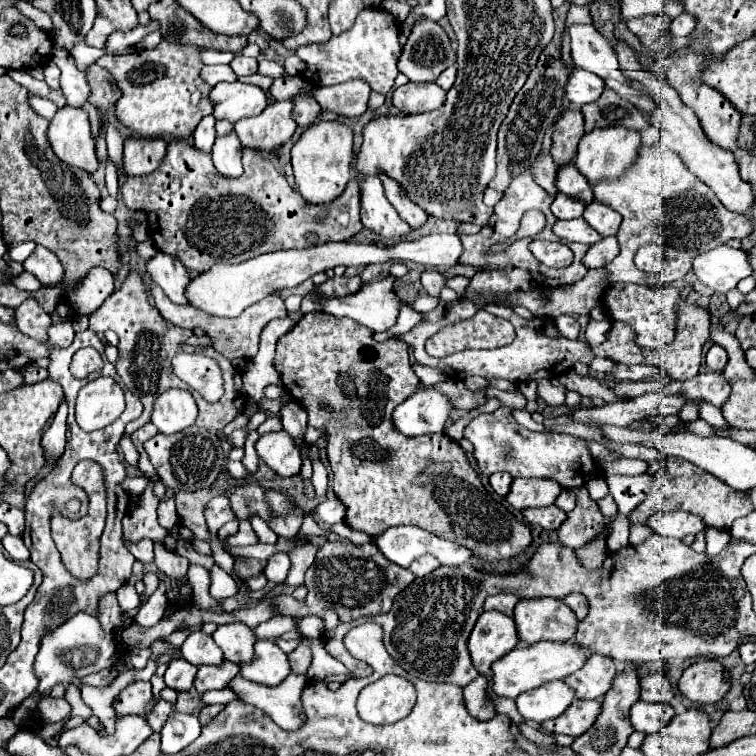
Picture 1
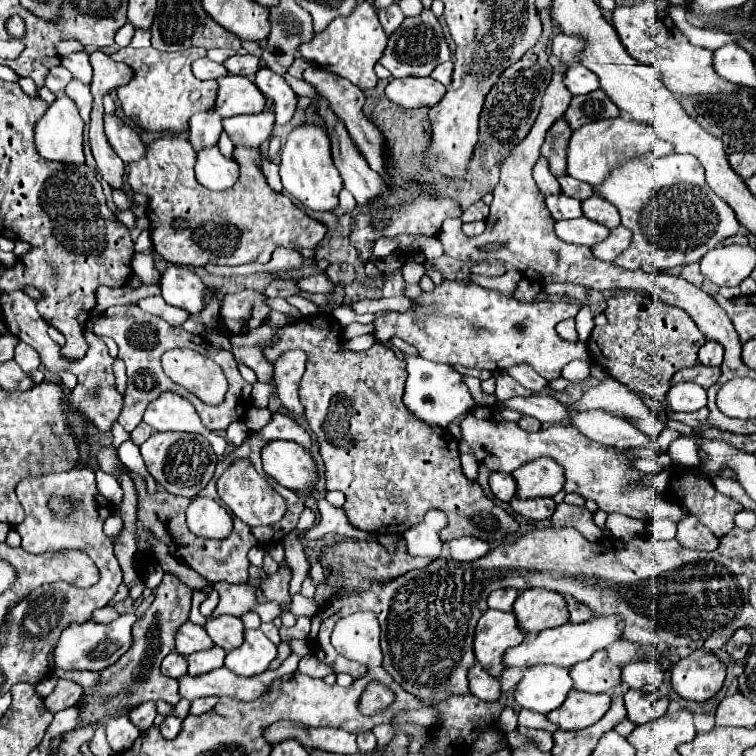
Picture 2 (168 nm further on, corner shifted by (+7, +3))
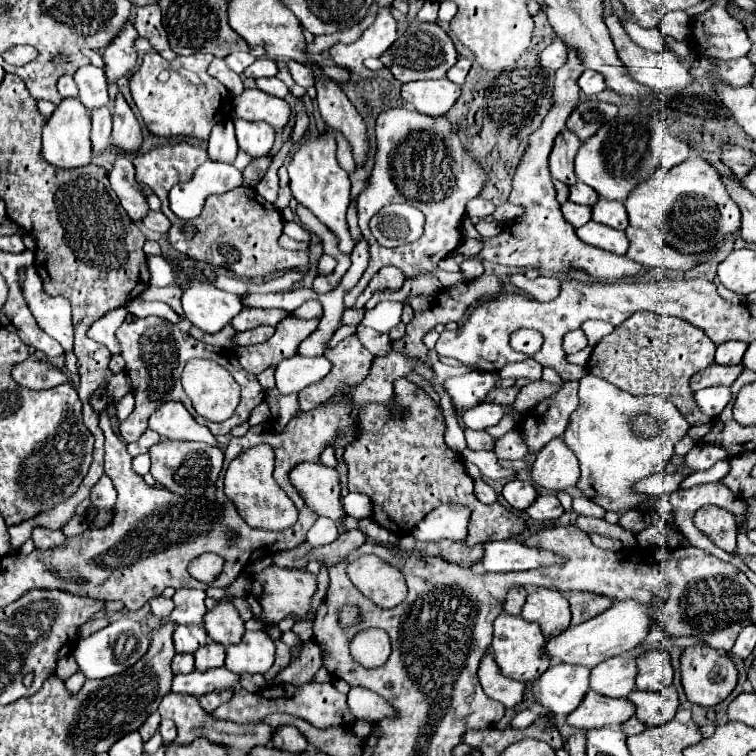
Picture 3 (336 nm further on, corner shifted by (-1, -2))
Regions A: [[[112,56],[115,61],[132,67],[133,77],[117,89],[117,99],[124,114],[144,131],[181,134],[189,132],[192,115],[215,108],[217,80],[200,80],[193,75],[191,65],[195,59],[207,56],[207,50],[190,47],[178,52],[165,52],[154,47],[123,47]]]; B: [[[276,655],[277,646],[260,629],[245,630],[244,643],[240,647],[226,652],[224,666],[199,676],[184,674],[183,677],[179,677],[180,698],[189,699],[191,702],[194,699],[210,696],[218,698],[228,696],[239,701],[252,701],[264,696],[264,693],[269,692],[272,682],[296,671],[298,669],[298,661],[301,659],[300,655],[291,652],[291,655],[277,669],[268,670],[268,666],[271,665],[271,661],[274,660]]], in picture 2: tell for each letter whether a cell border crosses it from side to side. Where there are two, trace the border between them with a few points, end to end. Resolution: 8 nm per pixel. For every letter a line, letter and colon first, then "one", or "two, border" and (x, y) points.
A: one
B: two, border (224, 666), (244, 676), (255, 675), (267, 670)

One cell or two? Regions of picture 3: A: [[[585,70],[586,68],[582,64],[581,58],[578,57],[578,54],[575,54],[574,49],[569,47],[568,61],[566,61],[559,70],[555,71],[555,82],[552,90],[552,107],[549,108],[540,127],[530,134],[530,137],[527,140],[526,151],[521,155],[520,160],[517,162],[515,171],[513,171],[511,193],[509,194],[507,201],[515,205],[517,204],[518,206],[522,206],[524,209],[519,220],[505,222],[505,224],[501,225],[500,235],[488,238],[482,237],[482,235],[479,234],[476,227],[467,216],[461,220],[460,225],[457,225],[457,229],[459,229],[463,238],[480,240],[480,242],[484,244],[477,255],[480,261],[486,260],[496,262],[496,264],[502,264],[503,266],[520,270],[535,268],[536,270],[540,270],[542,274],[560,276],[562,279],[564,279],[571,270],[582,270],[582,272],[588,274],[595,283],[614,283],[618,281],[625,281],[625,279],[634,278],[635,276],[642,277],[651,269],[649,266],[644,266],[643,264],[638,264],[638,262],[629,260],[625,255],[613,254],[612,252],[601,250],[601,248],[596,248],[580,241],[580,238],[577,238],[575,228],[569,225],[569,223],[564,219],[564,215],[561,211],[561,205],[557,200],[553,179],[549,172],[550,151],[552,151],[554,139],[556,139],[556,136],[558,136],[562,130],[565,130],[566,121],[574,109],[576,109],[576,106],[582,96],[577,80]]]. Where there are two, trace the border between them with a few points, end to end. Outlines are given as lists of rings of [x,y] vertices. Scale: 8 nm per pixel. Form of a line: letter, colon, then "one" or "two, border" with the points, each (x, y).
A: one

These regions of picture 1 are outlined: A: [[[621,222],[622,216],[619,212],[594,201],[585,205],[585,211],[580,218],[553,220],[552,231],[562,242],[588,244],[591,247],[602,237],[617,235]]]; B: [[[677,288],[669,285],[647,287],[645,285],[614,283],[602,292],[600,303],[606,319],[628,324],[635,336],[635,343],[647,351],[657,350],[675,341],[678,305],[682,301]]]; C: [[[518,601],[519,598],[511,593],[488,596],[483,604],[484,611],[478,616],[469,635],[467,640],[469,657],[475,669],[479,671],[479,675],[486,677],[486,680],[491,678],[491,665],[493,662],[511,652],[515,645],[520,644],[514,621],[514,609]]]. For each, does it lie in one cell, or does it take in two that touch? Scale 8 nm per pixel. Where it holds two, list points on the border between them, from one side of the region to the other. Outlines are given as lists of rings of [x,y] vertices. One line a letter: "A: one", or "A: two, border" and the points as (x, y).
A: two, border (581, 217), (592, 227), (601, 237)
B: one
C: two, border (484, 611), (495, 609), (513, 617)

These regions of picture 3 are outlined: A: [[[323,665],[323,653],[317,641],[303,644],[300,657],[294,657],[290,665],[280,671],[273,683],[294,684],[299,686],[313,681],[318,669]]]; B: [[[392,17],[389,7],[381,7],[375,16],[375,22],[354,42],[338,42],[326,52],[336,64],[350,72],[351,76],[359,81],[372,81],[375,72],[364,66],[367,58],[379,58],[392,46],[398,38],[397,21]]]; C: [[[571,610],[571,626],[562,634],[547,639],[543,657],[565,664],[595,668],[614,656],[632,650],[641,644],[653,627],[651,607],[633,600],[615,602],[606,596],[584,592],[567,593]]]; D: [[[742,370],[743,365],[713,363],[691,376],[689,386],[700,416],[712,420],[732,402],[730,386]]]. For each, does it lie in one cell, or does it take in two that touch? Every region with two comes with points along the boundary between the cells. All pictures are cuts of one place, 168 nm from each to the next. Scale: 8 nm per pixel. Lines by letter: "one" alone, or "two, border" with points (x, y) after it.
A: one
B: one
C: two, border (614, 601), (597, 615), (571, 626)
D: two, border (729, 387), (726, 385), (713, 385), (702, 387), (693, 393)

